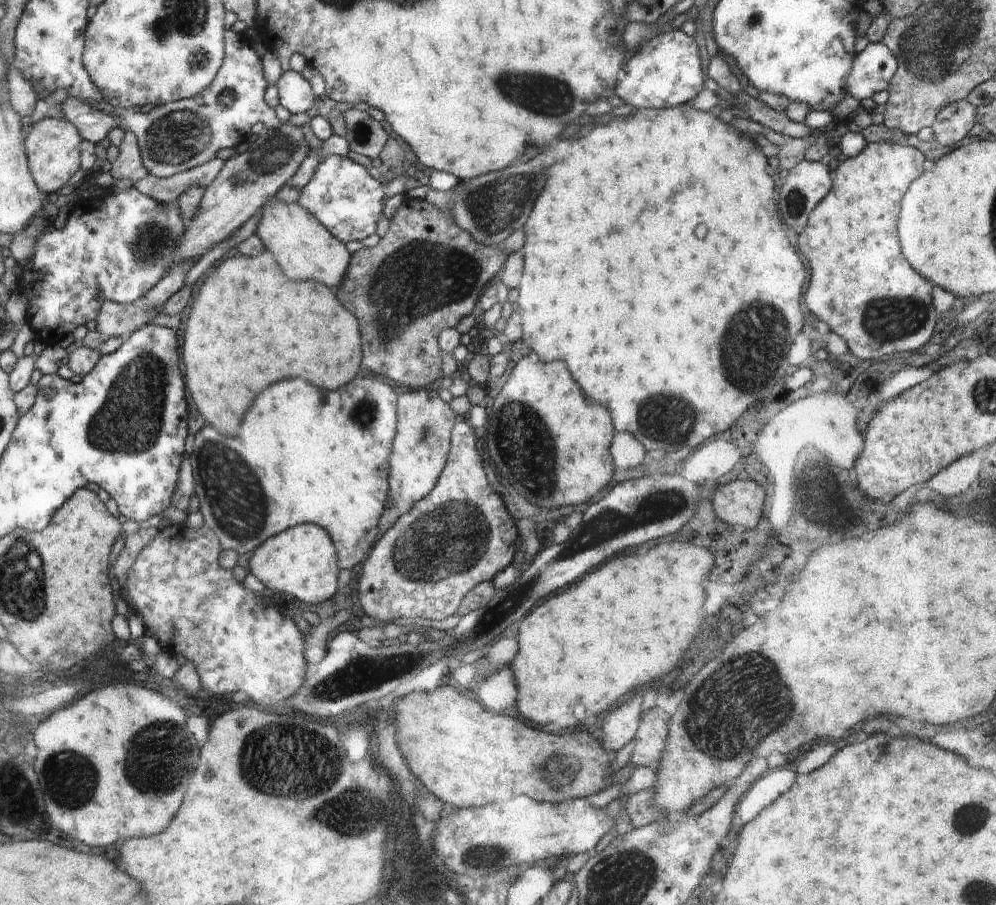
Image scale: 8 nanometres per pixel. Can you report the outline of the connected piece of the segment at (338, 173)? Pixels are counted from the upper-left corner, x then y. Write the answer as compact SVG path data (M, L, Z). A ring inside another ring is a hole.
M329 156L318 165L312 180L303 186L296 203L309 209L344 244L351 240L363 241L376 232L376 224L383 215L386 200L383 185L348 157Z

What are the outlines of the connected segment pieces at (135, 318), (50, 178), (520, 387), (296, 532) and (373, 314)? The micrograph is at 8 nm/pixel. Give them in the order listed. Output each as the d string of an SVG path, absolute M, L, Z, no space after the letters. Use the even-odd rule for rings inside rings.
M106 302L98 316L97 330L110 337L132 333L151 320L160 311L147 311L143 303Z
M43 118L30 123L30 132L26 135L26 152L28 153L29 168L34 180L44 192L49 194L60 190L70 176L80 168L81 151L80 131L65 118Z
M526 354L516 362L508 381L488 405L490 415L484 451L489 462L496 464L500 474L520 496L539 507L560 508L584 502L598 494L614 474L613 456L610 456L610 442L614 436L611 412L602 404L588 400L572 376L563 360L534 362Z
M302 524L298 528L290 528L290 532L282 532L282 536L266 540L254 551L249 564L252 574L266 588L292 594L306 604L322 604L336 592L339 565L336 546L326 529L316 524Z
M406 198L398 212L390 220L390 227L385 236L373 247L363 247L354 253L352 263L350 263L348 280L344 280L342 288L338 288L338 300L342 300L342 304L346 304L346 308L350 308L354 312L354 316L358 316L358 320L362 320L362 340L366 340L366 360L362 360L362 376L364 374L378 374L381 377L404 386L410 386L413 389L423 389L432 384L436 378L442 376L440 372L440 348L438 348L438 334L444 330L446 326L456 326L466 314L471 314L476 306L476 300L480 296L480 292L484 290L484 286L494 278L494 274L505 264L504 258L507 256L502 251L500 245L483 245L476 242L470 234L458 228L437 206L430 204L426 199L410 199Z

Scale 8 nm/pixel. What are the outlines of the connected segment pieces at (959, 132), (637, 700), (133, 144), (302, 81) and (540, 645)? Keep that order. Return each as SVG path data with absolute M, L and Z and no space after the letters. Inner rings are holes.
M966 99L945 106L933 122L936 140L944 146L958 144L977 123L976 113L977 107Z
M638 692L638 696L632 696L628 704L620 706L604 719L602 735L597 739L604 750L616 753L635 738L641 719L640 704L642 704L642 692Z
M132 132L124 133L110 172L116 179L130 178L134 183L150 175L142 162L137 136Z
M286 69L277 81L279 104L291 114L302 114L312 108L315 99L310 83L296 71Z
M682 542L660 543L650 548L646 556L628 554L606 562L590 576L554 594L546 604L533 608L522 619L520 650L510 664L518 682L516 708L520 716L540 726L578 726L588 720L588 714L606 712L624 694L632 694L636 688L666 674L702 626L704 588L700 582L712 562L712 554L704 548Z

